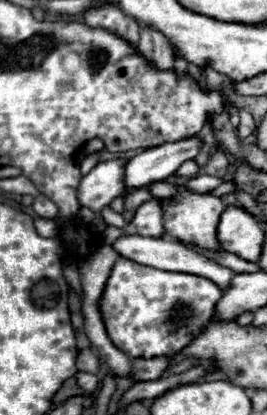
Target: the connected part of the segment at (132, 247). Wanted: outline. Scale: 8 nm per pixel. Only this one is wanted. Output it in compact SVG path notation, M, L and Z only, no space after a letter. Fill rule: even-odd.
M120 236L116 242L114 242L114 250L118 250L120 256L124 258L130 258L138 264L144 264L144 266L152 266L152 268L158 268L158 270L168 270L168 272L186 272L186 274L198 274L198 276L204 276L204 278L210 278L218 288L226 290L234 272L230 268L224 268L220 266L218 262L206 258L204 254L184 246L182 242L176 242L176 240L170 240L170 238L144 238L144 236Z

